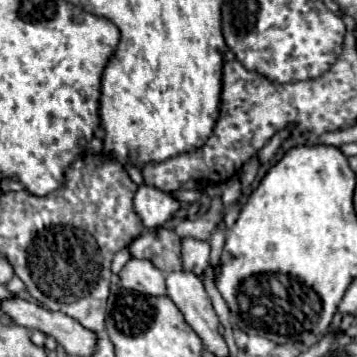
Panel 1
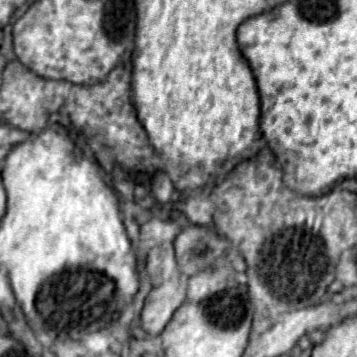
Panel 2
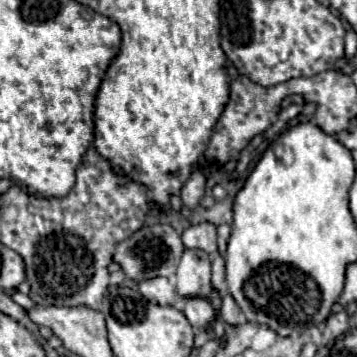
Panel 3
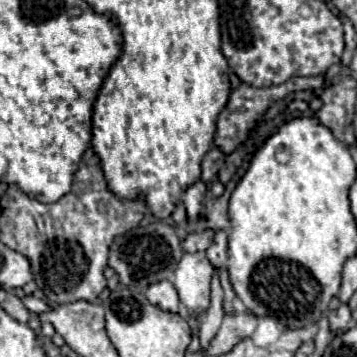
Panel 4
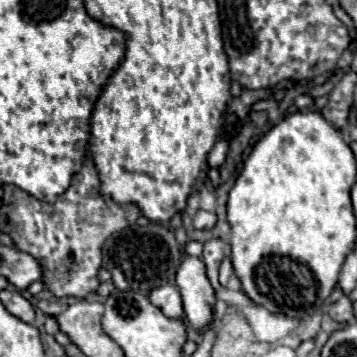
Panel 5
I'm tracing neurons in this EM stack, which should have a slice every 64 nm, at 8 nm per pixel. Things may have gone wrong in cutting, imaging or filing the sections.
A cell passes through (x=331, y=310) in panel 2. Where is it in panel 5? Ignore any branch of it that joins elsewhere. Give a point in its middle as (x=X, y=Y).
(x=82, y=322)

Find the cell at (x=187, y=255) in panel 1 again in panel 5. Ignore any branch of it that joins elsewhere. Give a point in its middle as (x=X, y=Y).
(x=192, y=277)

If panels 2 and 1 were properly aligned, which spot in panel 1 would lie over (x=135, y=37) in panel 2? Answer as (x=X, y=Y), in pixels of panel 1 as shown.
(x=221, y=37)

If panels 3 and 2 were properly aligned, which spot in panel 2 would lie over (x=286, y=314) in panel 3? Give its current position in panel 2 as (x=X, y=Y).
(x=70, y=314)

